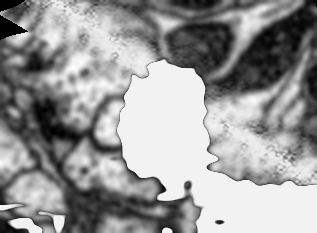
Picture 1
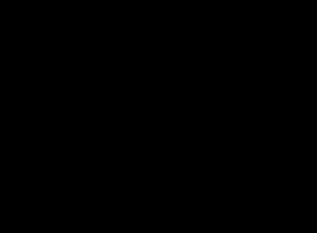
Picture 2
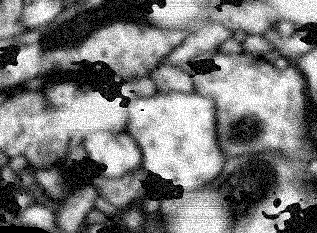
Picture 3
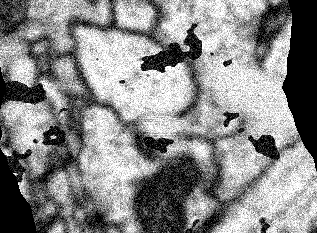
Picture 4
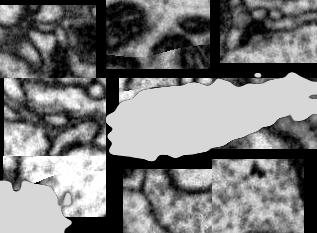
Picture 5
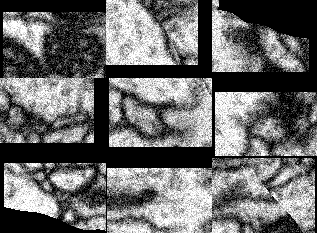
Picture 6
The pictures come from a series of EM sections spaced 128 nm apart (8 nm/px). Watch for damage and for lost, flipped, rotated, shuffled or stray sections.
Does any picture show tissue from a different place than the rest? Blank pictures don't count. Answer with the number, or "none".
none

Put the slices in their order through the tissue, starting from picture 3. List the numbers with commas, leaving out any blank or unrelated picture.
3, 6, 1, 5, 4

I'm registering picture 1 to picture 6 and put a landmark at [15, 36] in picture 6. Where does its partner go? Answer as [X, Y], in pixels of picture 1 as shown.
[267, 24]

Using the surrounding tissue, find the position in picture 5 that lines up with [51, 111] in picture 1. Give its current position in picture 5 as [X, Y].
[278, 175]

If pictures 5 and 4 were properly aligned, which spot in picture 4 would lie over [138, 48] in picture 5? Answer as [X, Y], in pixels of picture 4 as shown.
[192, 211]

